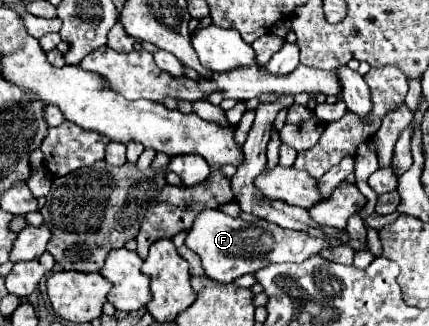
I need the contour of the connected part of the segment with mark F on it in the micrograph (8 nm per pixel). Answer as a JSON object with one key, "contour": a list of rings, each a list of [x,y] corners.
{"contour":[[[206,209],[204,213],[200,213],[200,217],[196,217],[192,229],[188,231],[186,247],[202,259],[202,269],[206,277],[218,283],[232,283],[246,273],[256,273],[268,267],[270,263],[302,263],[314,255],[320,255],[322,249],[348,243],[348,239],[348,233],[344,233],[340,239],[334,235],[312,237],[306,231],[284,229],[270,221],[256,221],[254,225],[244,219],[234,219],[218,209]]]}

